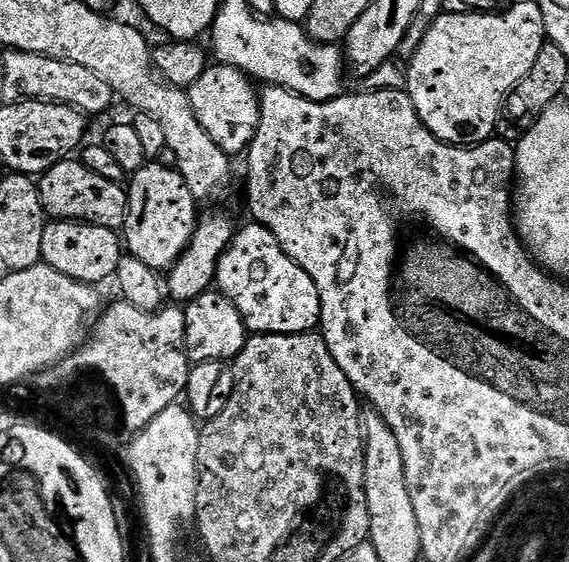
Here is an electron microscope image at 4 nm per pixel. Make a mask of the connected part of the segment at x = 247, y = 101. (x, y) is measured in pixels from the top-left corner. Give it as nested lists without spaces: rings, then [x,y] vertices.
[[[213,63],[187,89],[194,118],[223,152],[243,153],[252,143],[260,121],[260,97],[255,83],[242,70],[229,64]]]

